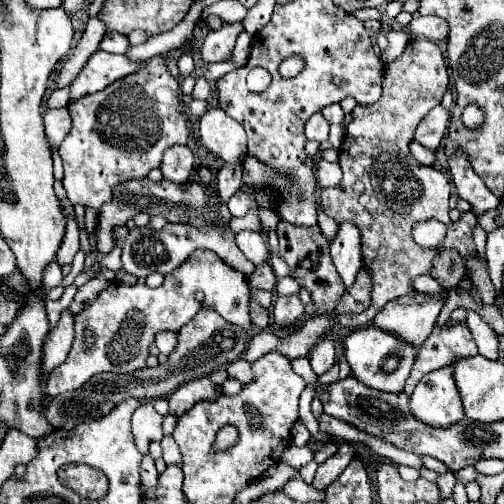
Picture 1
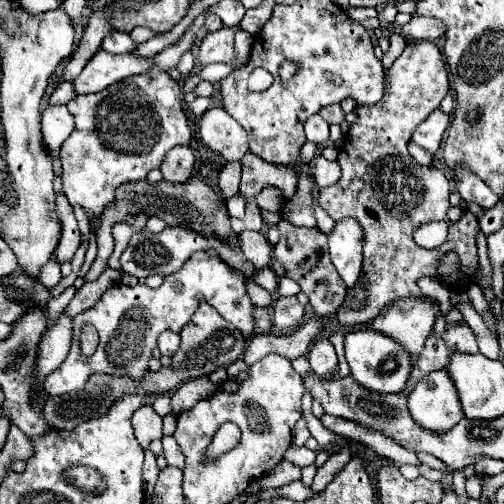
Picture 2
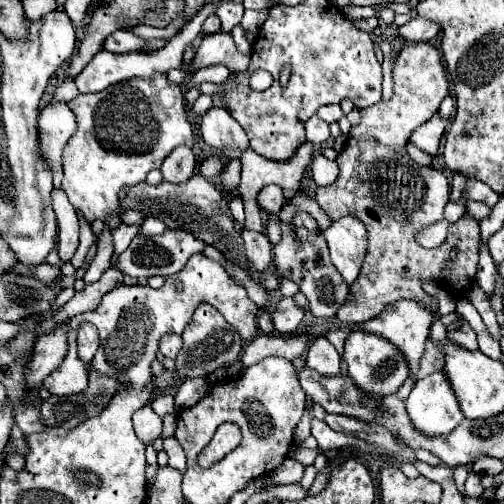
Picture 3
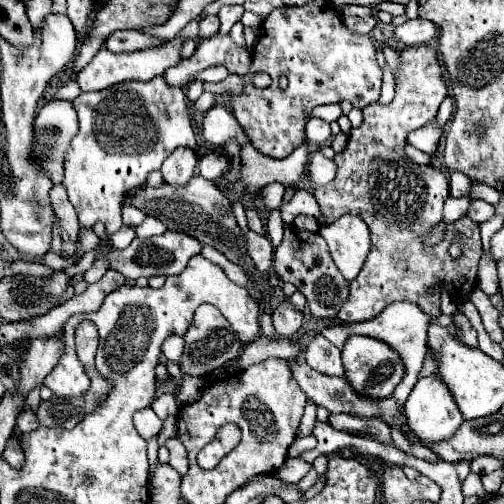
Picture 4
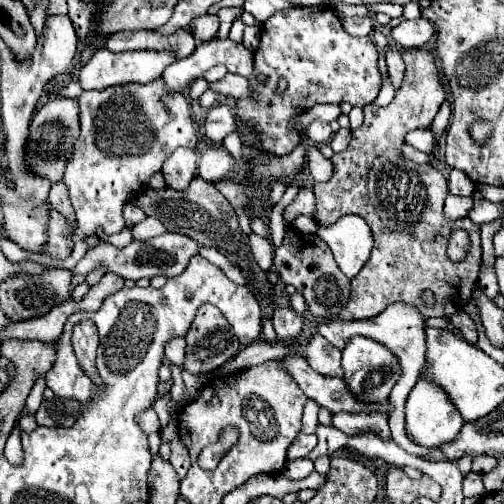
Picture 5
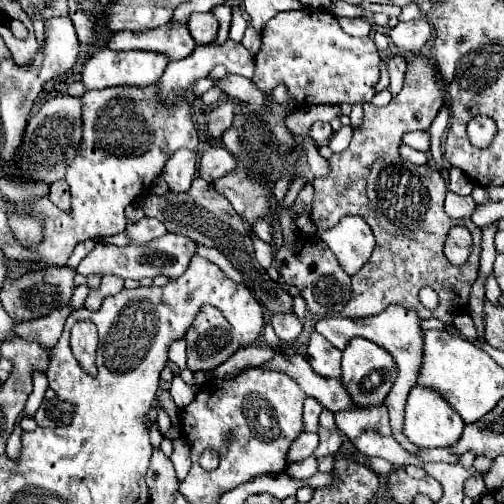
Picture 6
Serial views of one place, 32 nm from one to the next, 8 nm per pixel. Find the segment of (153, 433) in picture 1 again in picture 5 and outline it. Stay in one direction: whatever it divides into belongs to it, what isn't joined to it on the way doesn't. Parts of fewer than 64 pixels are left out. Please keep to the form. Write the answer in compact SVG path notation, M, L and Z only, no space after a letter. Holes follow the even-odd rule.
M152 407L138 416L138 424L140 424L140 428L142 428L146 434L152 434L152 432L158 432L158 430L160 430L158 416Z

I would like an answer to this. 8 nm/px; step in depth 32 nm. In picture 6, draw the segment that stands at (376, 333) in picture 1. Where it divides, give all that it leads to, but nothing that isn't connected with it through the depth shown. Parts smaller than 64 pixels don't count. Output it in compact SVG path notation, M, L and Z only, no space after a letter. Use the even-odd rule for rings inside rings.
M356 338L352 340L344 352L342 352L342 386L350 394L352 402L358 408L368 408L368 406L378 406L384 402L386 394L390 392L392 384L396 380L396 364L388 352L384 352L380 346L372 344L370 340Z

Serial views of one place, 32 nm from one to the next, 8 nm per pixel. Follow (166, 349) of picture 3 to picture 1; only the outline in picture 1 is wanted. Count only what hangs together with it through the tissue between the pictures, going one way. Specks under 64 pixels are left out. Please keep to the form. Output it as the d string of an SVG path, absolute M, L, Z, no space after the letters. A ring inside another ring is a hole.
M160 332L160 334L156 336L156 346L158 346L158 350L160 350L162 354L166 354L166 356L174 352L176 344L178 344L178 336L176 336L174 332Z

